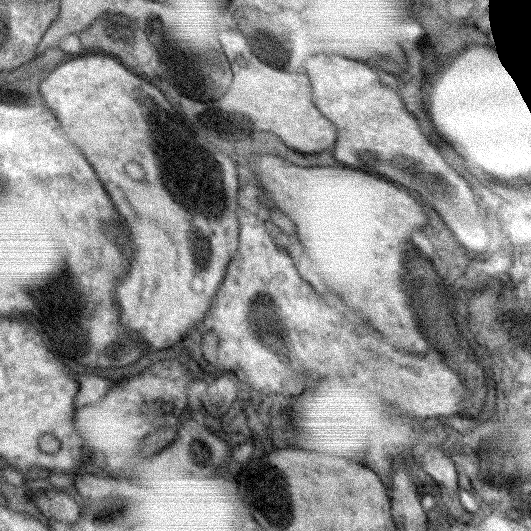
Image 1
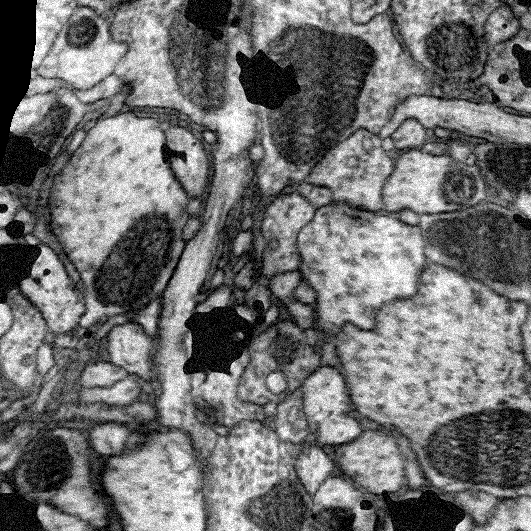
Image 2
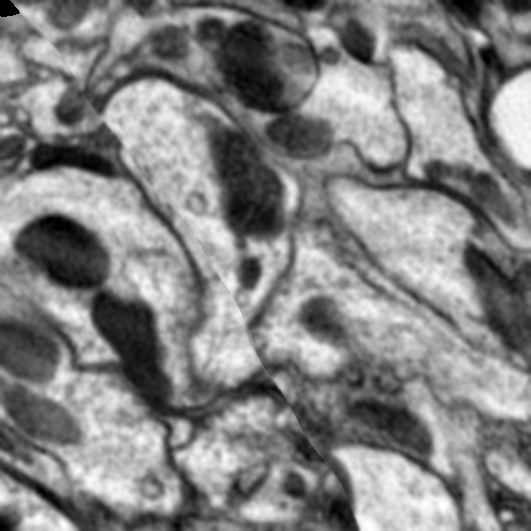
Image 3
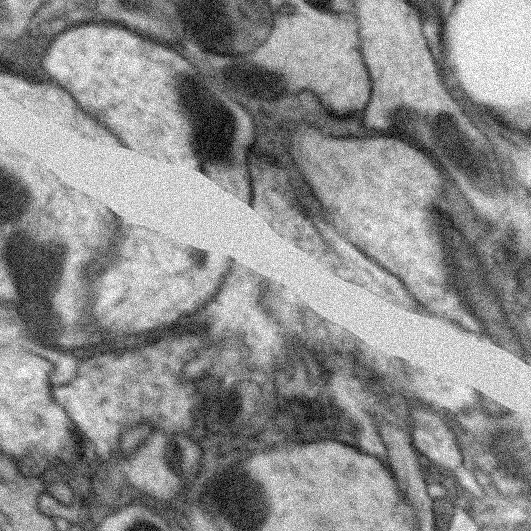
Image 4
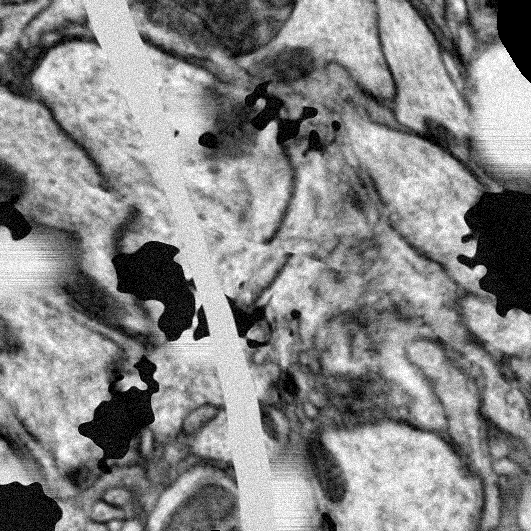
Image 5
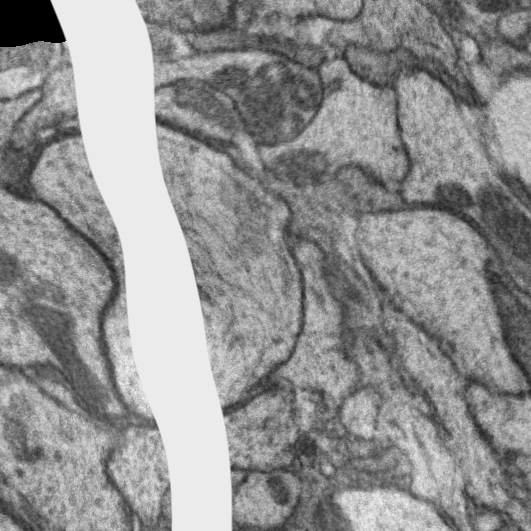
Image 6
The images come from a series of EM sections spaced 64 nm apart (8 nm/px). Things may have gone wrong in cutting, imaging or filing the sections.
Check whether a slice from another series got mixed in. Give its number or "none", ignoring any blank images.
2

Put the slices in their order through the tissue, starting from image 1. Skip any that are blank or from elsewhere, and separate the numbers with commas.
1, 3, 4, 5, 6

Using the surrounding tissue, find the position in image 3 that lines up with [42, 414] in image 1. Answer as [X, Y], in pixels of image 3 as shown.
[139, 457]

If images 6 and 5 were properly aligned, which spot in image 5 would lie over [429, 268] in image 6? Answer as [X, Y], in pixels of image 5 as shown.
[425, 195]

